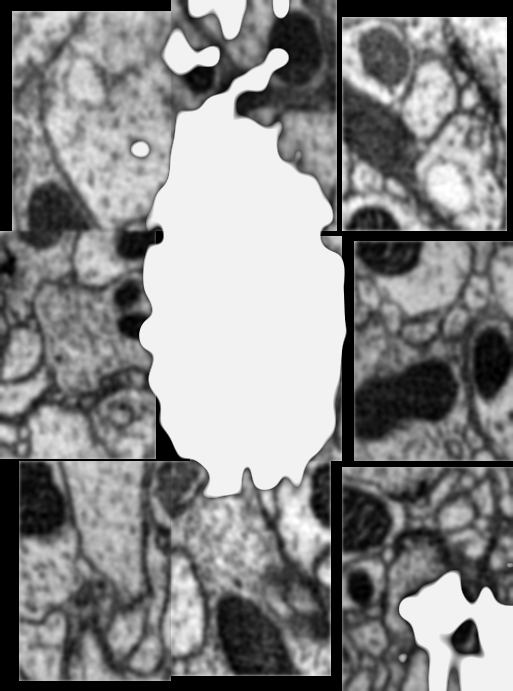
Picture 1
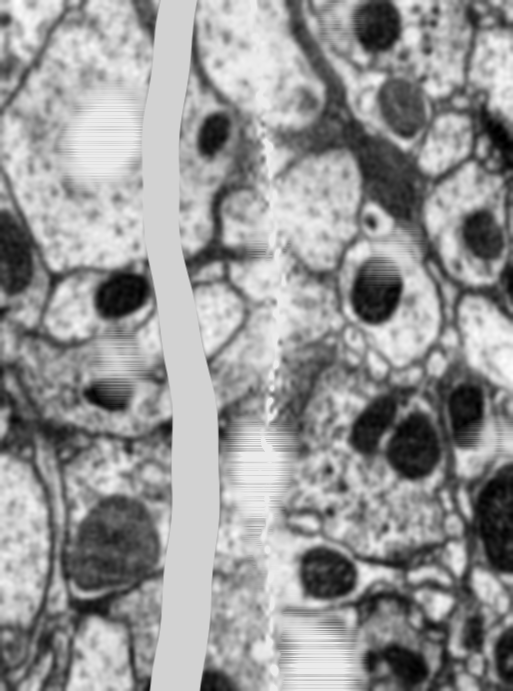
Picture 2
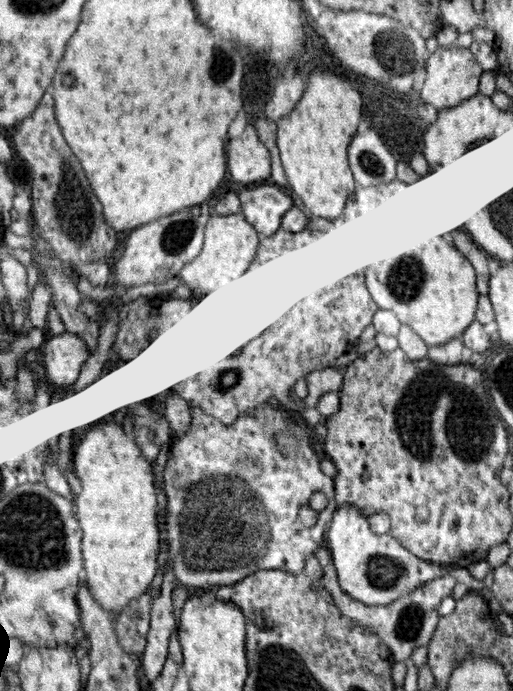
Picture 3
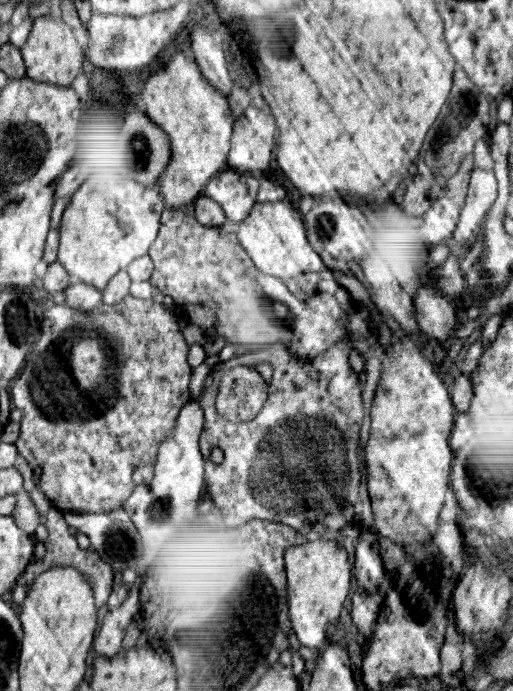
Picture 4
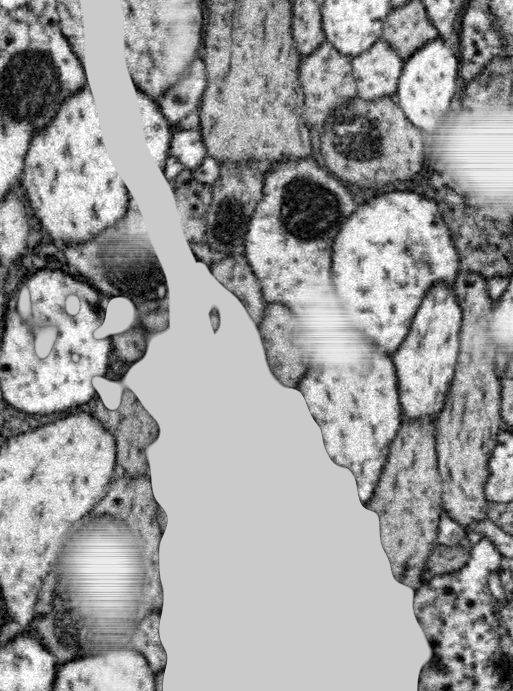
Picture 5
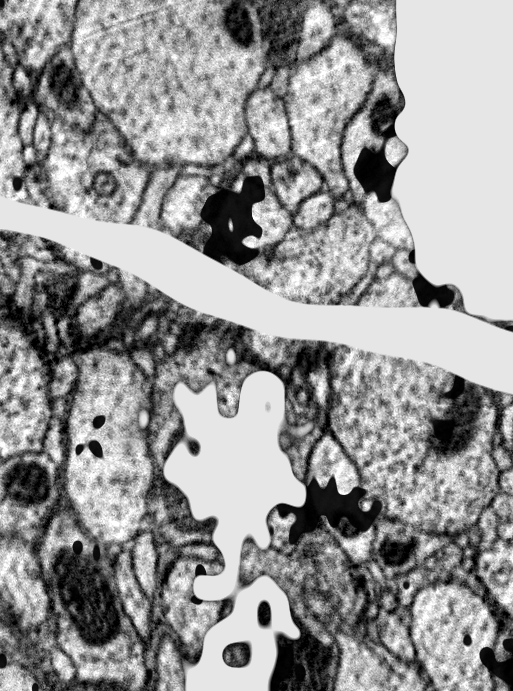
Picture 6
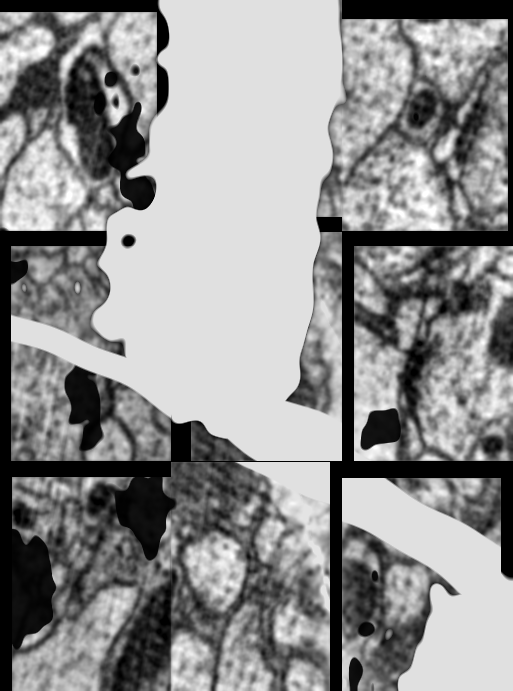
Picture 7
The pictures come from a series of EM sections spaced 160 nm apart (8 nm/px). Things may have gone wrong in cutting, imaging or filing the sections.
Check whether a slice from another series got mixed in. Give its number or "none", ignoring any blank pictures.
5

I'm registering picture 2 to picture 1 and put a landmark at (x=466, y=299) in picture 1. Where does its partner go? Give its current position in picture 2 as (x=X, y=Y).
(x=440, y=359)

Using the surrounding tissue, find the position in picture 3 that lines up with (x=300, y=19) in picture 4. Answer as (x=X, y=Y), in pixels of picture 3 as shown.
(x=212, y=37)

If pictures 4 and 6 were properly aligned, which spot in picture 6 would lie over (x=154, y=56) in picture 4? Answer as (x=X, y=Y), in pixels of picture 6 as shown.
(x=361, y=46)

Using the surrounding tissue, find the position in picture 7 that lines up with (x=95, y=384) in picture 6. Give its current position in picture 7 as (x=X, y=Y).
(x=386, y=376)

